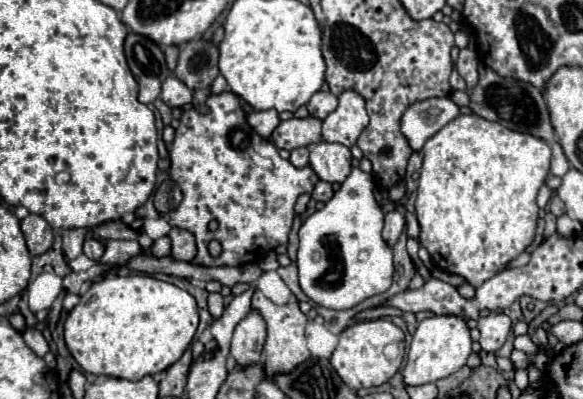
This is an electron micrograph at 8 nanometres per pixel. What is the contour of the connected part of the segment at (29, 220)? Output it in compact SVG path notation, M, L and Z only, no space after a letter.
M28 214L22 220L22 232L26 236L26 244L28 244L28 250L32 256L38 256L38 254L44 254L46 250L50 250L54 232L42 216Z

